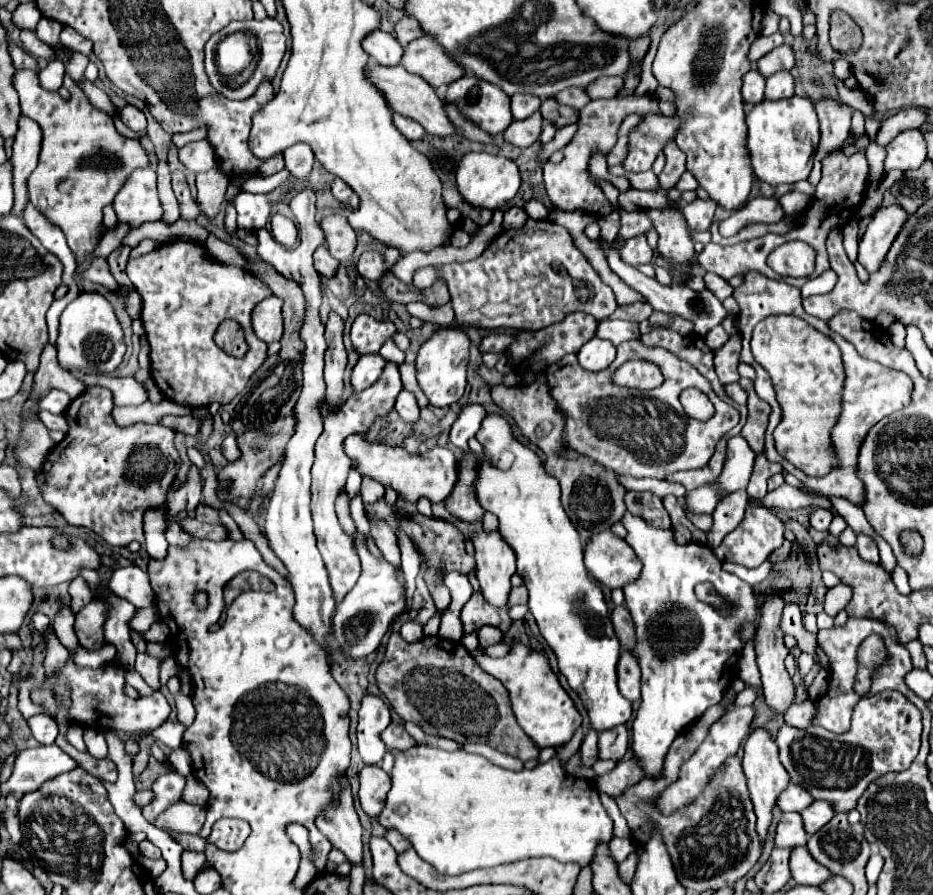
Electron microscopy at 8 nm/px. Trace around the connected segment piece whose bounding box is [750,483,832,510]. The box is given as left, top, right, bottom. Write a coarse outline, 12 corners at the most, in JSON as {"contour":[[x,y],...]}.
{"contour":[[782,485],[750,505],[768,509],[831,510],[828,499],[802,493],[796,487]]}

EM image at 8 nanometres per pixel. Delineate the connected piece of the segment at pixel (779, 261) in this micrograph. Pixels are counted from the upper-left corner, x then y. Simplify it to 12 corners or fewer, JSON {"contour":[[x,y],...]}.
{"contour":[[792,241],[776,247],[768,265],[782,277],[814,271],[814,249]]}

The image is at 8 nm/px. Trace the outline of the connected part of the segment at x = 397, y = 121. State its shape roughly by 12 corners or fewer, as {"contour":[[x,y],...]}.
{"contour":[[394,115],[394,127],[408,139],[420,139],[424,129],[402,115]]}

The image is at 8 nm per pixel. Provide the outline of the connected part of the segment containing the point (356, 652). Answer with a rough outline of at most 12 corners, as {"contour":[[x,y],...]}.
{"contour":[[354,543],[362,575],[332,623],[356,659],[372,653],[406,609],[400,569]]}

